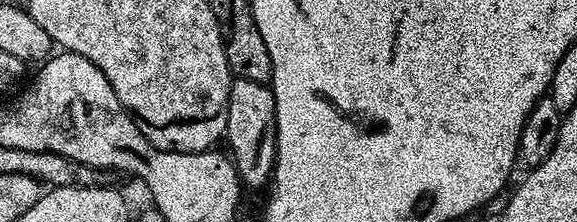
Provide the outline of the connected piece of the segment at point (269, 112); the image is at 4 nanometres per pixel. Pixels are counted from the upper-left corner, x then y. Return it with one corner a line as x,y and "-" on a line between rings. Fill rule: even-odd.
235,79
229,89
227,110
227,134
225,143
231,146
229,158
239,174
240,184
247,187
266,188
275,169
275,146
277,145
277,117
275,98
270,86
257,81

